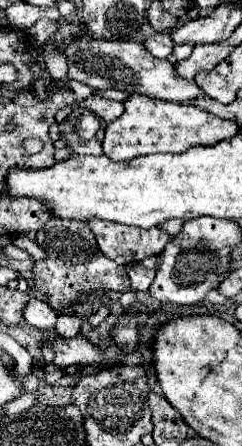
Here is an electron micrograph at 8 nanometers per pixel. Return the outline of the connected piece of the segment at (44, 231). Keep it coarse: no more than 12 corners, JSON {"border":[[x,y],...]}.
{"border":[[52,217],[36,291],[56,313],[94,289],[130,289],[88,223]]}

